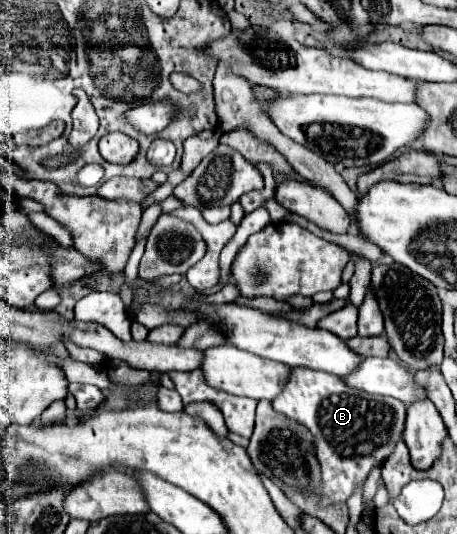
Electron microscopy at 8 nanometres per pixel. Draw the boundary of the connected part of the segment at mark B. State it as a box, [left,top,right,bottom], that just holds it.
[273,368,407,508]

